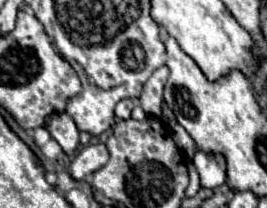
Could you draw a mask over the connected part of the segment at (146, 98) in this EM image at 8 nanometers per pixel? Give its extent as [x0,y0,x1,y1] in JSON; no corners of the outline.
[140,65,170,117]

